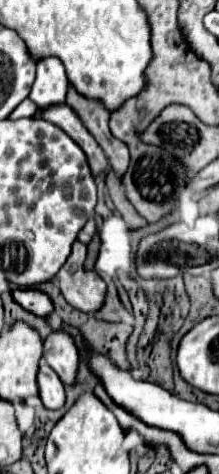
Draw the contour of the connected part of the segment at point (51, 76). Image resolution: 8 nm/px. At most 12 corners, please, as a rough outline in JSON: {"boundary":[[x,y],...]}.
{"boundary":[[59,59],[37,63],[29,99],[37,111],[63,105],[67,75]]}

